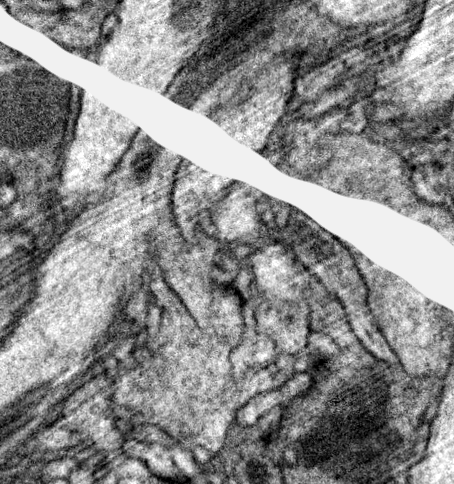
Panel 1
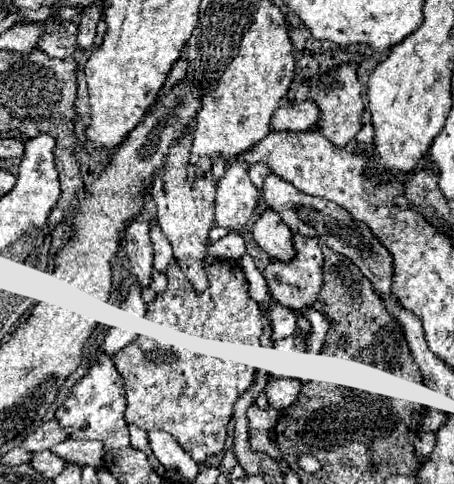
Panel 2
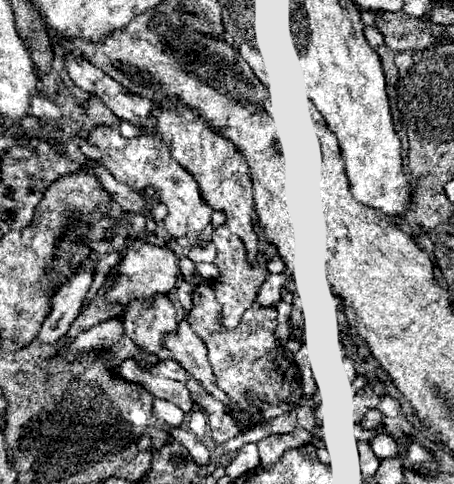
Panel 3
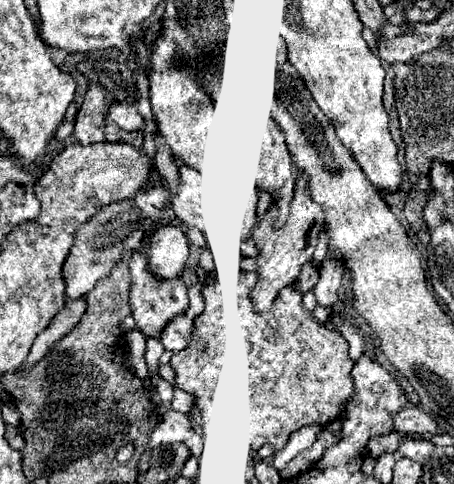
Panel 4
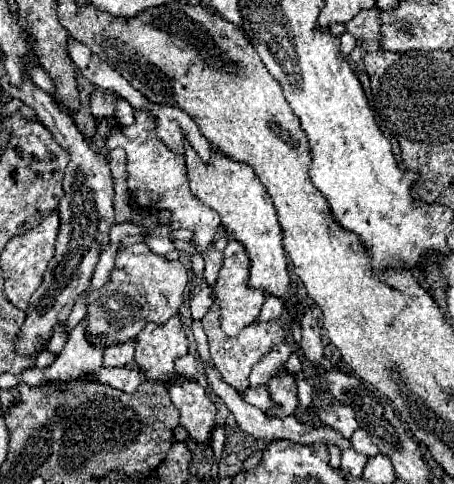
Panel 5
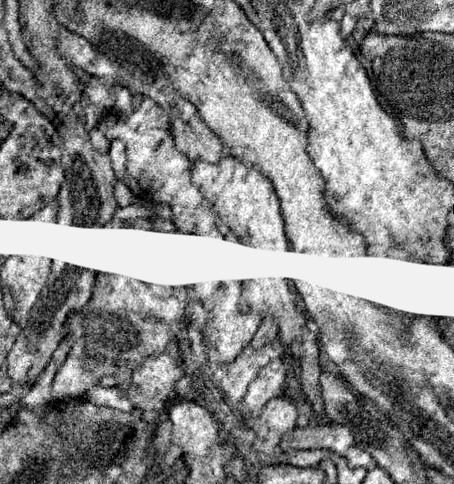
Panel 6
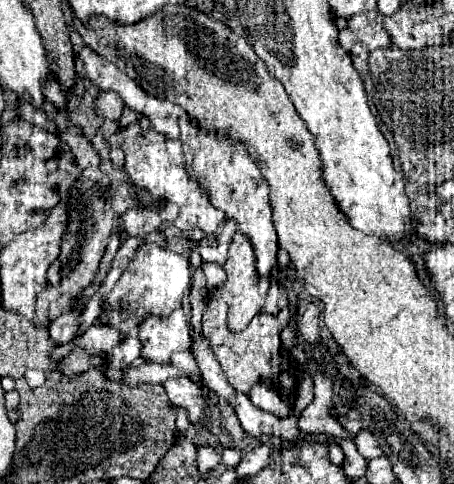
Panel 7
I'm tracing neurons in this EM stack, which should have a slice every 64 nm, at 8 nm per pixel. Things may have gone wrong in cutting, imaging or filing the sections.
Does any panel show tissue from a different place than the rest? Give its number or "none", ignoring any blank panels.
none

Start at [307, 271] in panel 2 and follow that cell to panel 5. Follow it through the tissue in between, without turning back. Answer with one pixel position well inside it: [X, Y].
[158, 345]

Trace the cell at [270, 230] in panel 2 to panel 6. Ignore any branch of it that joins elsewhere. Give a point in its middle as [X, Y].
[127, 321]

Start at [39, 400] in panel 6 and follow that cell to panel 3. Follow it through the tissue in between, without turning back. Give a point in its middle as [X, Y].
[67, 304]

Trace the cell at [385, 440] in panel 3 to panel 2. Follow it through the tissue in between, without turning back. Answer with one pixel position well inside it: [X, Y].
[49, 466]

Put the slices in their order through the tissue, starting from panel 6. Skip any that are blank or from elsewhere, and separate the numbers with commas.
6, 5, 7, 3, 1, 4, 2

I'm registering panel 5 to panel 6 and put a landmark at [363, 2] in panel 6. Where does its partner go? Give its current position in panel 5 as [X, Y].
[361, 22]

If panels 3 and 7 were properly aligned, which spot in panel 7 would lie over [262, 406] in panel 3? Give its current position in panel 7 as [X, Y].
[276, 405]

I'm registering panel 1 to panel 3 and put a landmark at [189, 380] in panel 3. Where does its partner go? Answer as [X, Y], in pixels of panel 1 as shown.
[245, 391]

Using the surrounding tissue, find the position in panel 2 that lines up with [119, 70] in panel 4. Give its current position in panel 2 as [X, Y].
[321, 63]

